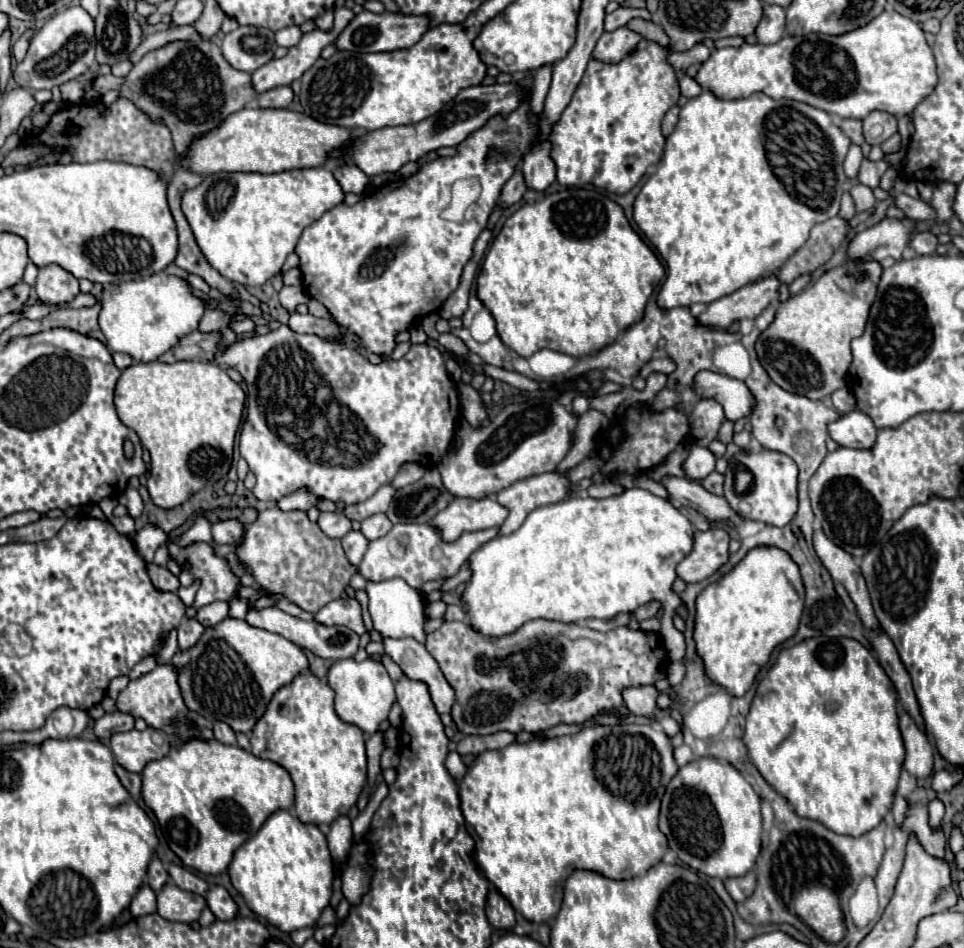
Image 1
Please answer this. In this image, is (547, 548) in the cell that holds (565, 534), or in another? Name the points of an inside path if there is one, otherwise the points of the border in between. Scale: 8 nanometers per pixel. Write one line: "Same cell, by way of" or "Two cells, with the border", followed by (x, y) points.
Same cell, by way of (550, 544)

